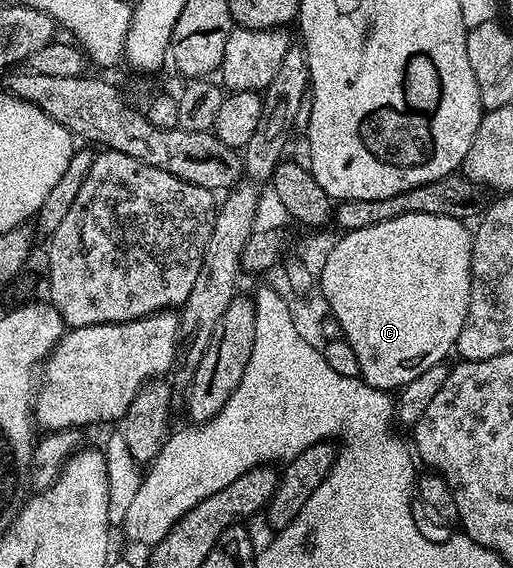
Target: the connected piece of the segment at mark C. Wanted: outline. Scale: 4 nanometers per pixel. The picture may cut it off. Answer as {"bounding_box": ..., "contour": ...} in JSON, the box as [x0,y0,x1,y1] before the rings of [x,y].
{"bounding_box":[320,213,472,391],"contour":[[[413,213],[412,215],[400,215],[396,219],[388,219],[388,223],[376,223],[376,227],[360,227],[360,231],[352,231],[351,233],[343,232],[342,238],[338,242],[334,241],[328,251],[328,257],[324,262],[324,267],[320,274],[320,293],[322,289],[322,297],[326,300],[329,316],[335,317],[342,328],[344,340],[352,347],[352,351],[356,351],[356,359],[358,360],[358,371],[363,381],[367,381],[372,387],[377,389],[385,389],[387,391],[397,391],[402,386],[412,383],[412,379],[416,379],[416,375],[424,375],[424,371],[428,371],[428,367],[433,365],[441,365],[447,360],[446,356],[452,353],[452,350],[458,344],[458,336],[464,327],[464,319],[468,315],[468,303],[470,302],[470,268],[472,267],[472,233],[468,228],[467,222],[457,217],[445,217],[444,215],[420,215]]]}

